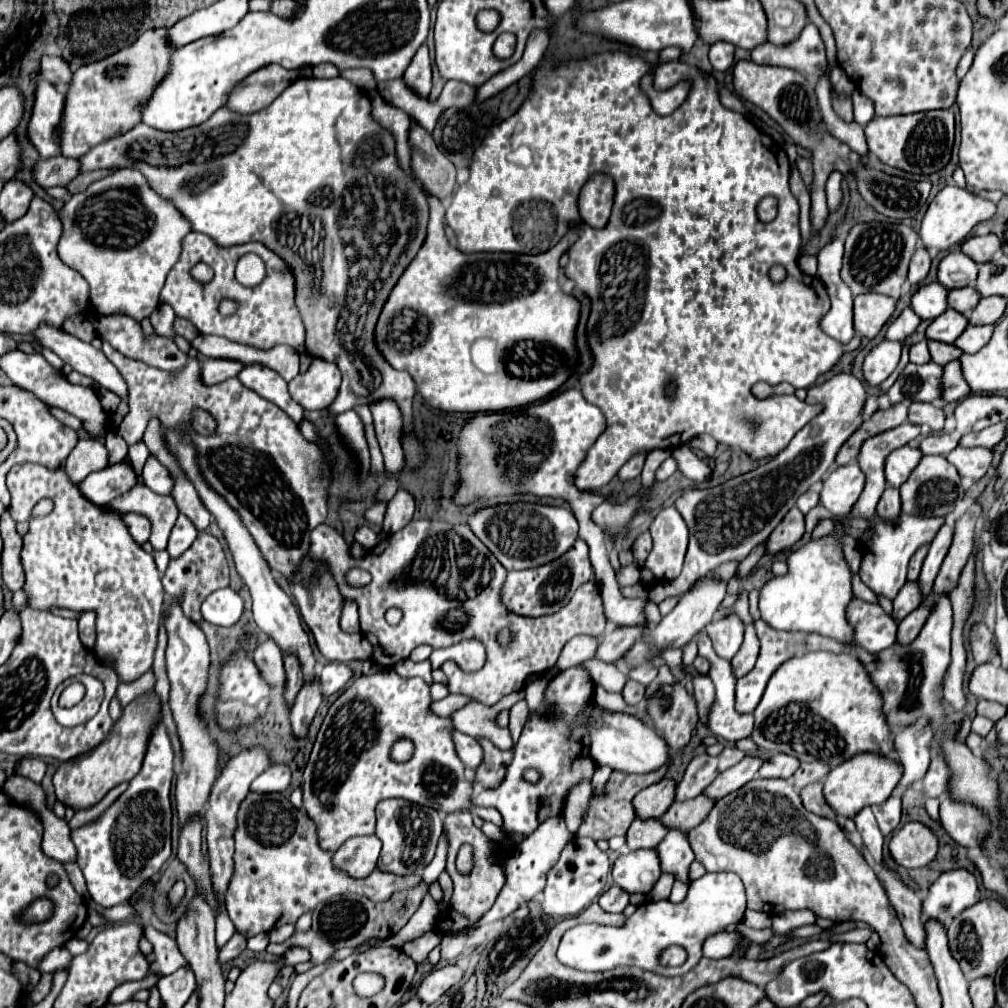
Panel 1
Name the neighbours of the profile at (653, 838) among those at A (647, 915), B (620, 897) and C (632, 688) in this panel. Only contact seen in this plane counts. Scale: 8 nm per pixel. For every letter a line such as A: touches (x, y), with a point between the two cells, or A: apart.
A: apart
B: apart
C: apart

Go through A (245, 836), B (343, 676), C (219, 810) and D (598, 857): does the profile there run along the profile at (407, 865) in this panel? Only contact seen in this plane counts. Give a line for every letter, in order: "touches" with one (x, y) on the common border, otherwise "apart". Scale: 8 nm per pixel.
A: touches (396, 873)
B: apart
C: apart
D: apart

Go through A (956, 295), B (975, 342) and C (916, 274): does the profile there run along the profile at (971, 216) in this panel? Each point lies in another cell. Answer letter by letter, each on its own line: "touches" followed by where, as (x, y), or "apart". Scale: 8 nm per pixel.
A: apart
B: apart
C: touches (926, 249)

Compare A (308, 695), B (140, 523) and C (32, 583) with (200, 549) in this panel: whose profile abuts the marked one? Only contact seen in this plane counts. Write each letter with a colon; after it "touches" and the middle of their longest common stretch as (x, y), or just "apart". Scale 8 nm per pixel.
A: apart
B: apart
C: touches (162, 586)

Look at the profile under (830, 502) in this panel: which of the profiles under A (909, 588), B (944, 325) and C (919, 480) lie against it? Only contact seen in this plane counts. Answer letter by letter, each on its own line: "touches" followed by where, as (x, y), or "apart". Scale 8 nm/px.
A: apart
B: apart
C: apart

